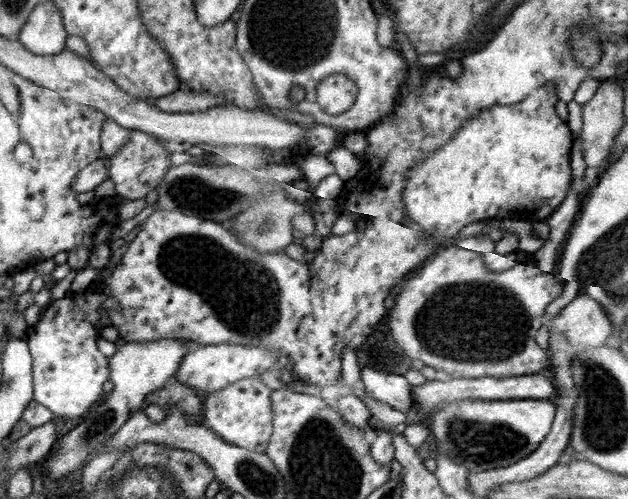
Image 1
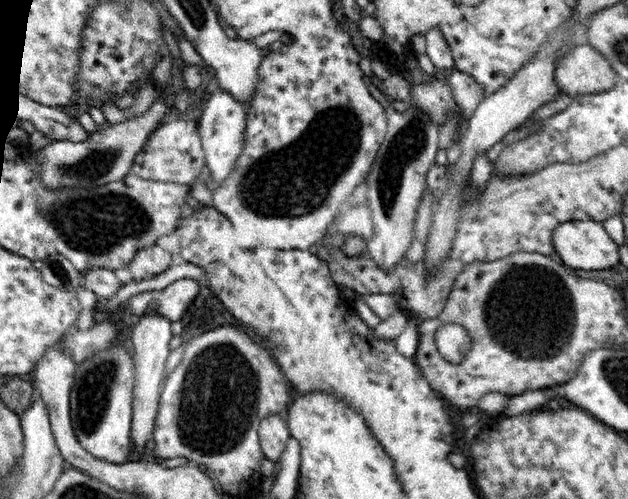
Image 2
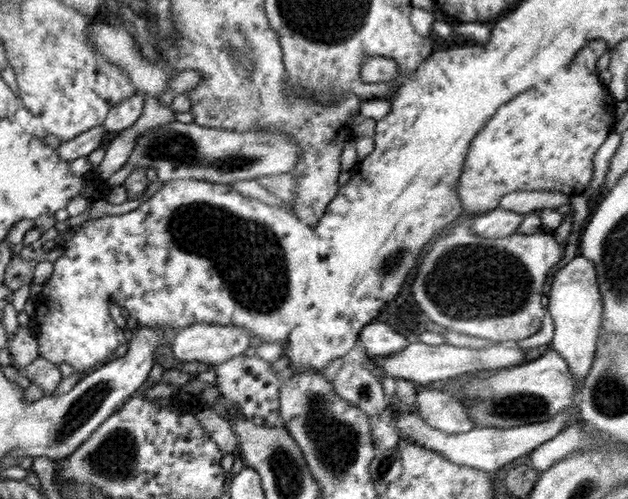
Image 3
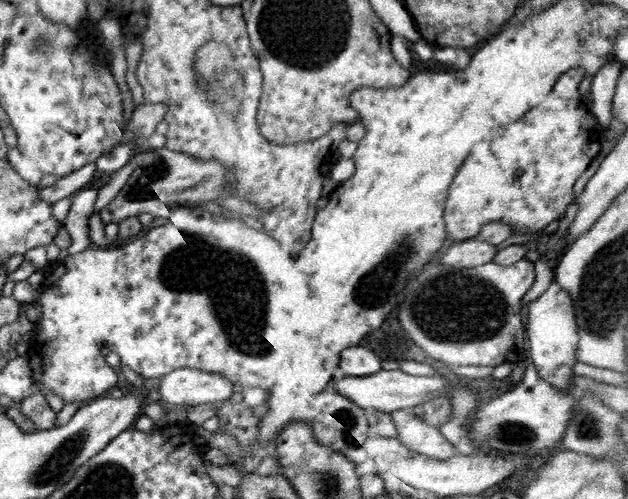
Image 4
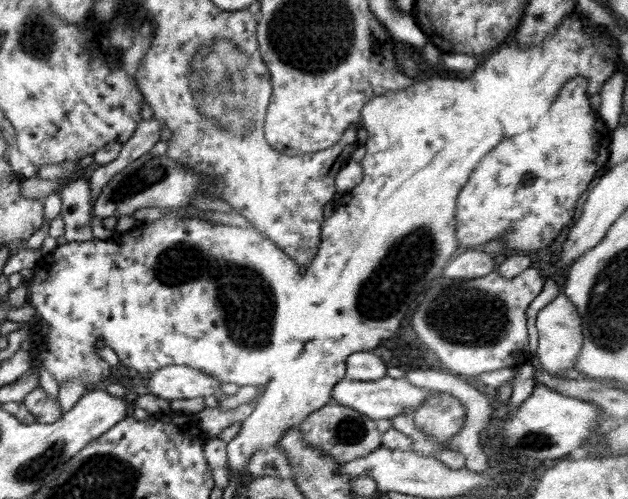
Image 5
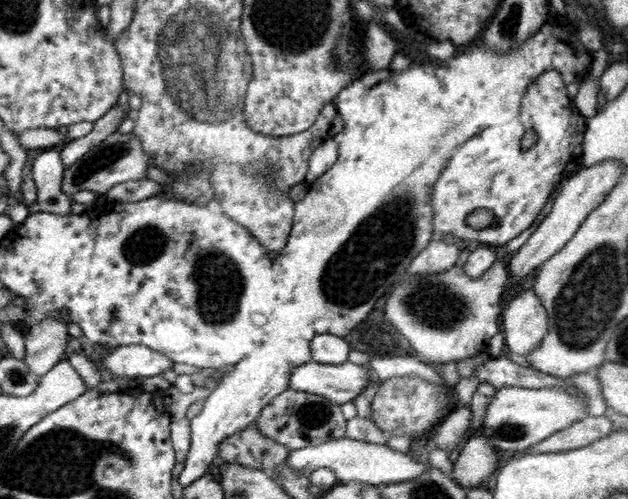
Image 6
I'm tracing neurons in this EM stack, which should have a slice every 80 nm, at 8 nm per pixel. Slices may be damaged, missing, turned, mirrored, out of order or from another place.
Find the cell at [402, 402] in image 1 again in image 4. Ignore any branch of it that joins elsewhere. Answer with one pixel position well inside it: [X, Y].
[355, 361]

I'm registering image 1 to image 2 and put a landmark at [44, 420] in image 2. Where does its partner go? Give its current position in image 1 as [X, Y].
[530, 486]

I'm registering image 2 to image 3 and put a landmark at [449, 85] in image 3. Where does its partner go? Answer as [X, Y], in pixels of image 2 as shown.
[417, 416]

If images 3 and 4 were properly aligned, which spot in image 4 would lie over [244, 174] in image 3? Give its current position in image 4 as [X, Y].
[222, 199]

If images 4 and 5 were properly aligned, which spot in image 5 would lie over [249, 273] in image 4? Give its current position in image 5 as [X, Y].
[255, 280]

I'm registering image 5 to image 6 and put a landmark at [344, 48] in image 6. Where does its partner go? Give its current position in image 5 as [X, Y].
[368, 64]

